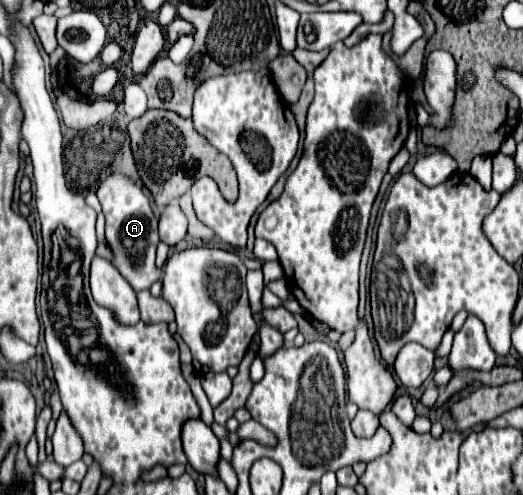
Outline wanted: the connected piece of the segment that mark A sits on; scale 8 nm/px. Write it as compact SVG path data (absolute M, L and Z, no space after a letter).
M109 175L97 189L95 193L89 193L85 197L87 205L91 205L97 213L105 213L107 219L107 245L113 253L111 263L117 267L117 271L129 281L129 285L135 291L141 289L149 289L155 281L161 279L161 269L155 265L155 249L159 243L159 235L157 235L157 217L153 215L151 209L151 201L149 197L143 193L141 187L137 187L133 181L129 181L125 175Z

